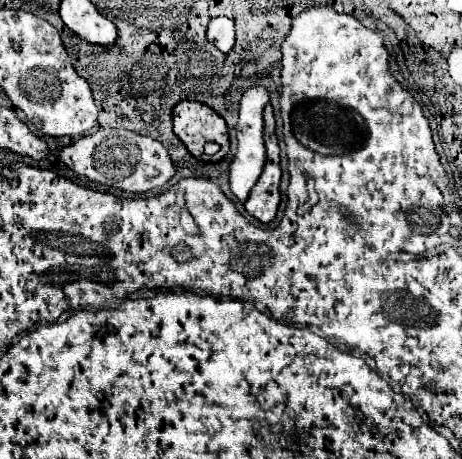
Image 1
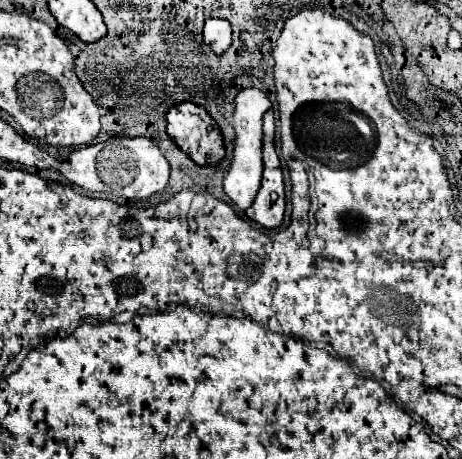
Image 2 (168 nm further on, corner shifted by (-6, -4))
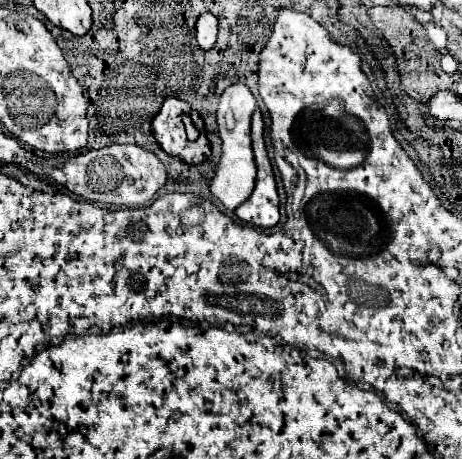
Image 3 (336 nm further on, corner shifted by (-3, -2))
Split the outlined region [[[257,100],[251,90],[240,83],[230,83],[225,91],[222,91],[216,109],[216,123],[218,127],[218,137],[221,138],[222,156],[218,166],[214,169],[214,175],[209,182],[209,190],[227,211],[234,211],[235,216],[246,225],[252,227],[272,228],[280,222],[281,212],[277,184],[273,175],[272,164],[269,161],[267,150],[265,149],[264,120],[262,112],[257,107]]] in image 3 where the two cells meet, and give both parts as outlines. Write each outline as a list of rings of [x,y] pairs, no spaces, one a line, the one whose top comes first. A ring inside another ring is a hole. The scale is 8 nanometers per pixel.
[[[230,83],[218,99],[215,117],[223,154],[210,179],[209,190],[227,211],[234,211],[243,204],[251,196],[255,187],[256,165],[250,131],[253,111],[258,108],[257,105],[251,90],[240,83]]]
[[[259,107],[253,111],[250,131],[256,165],[255,187],[251,196],[234,213],[246,225],[272,228],[280,222],[282,214],[279,210],[276,179],[265,149],[264,120],[261,113]]]

